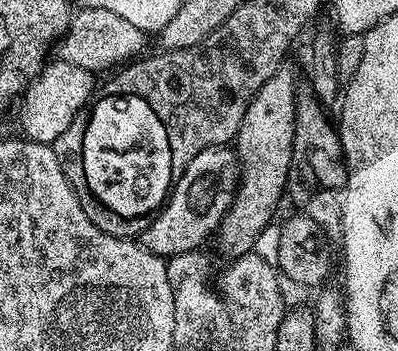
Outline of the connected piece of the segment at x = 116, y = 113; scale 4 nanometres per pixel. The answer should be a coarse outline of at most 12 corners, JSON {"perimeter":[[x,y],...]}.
{"perimeter":[[121,85],[81,137],[90,195],[119,220],[156,214],[175,181],[165,117]]}

